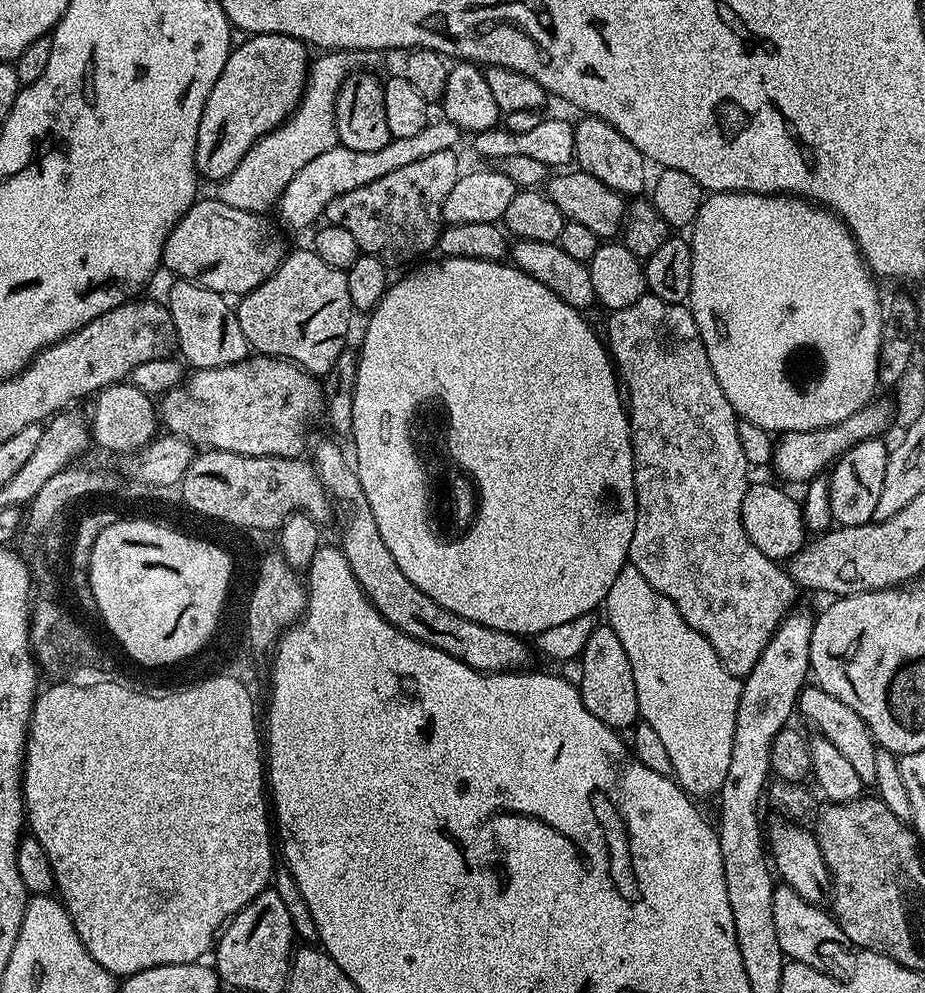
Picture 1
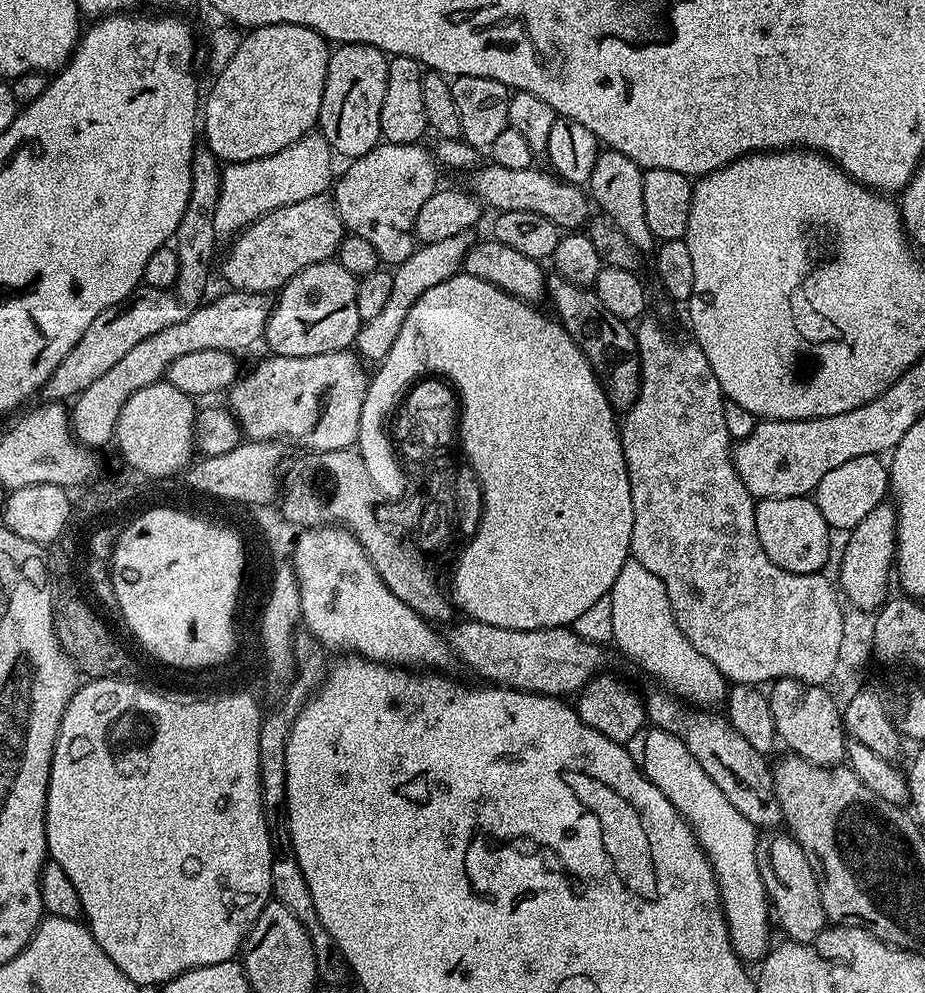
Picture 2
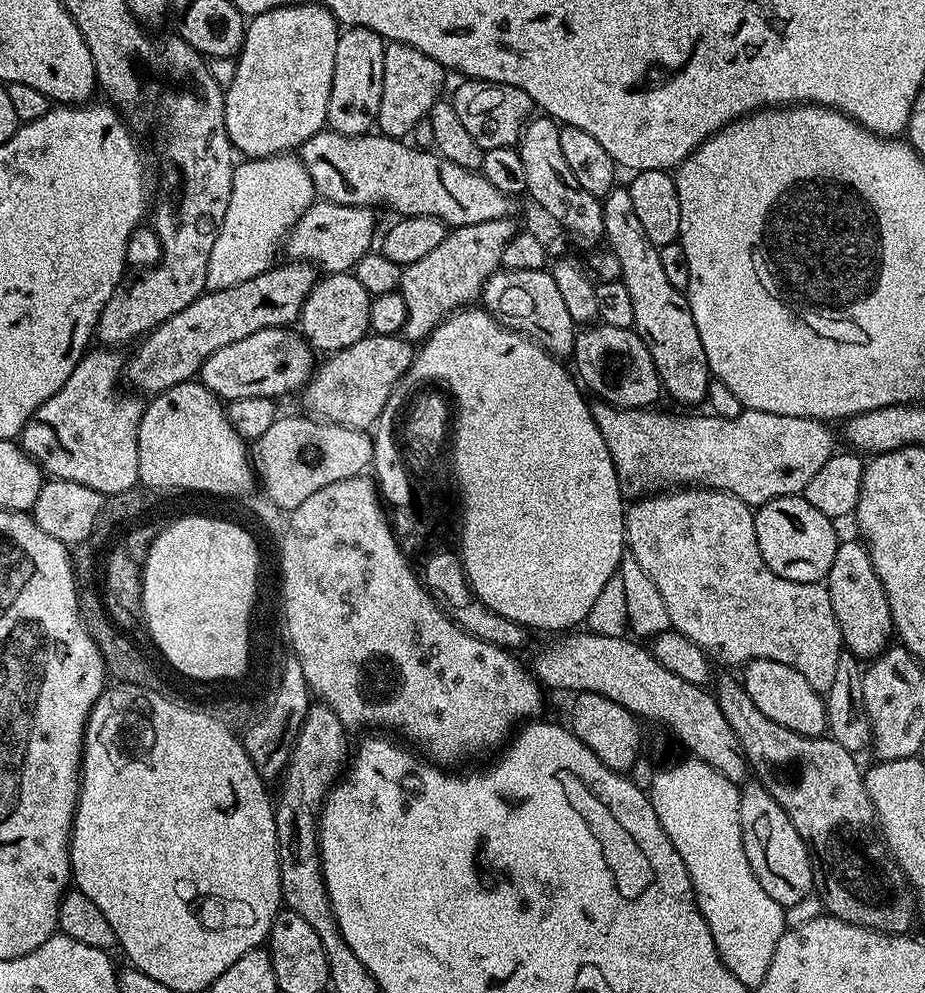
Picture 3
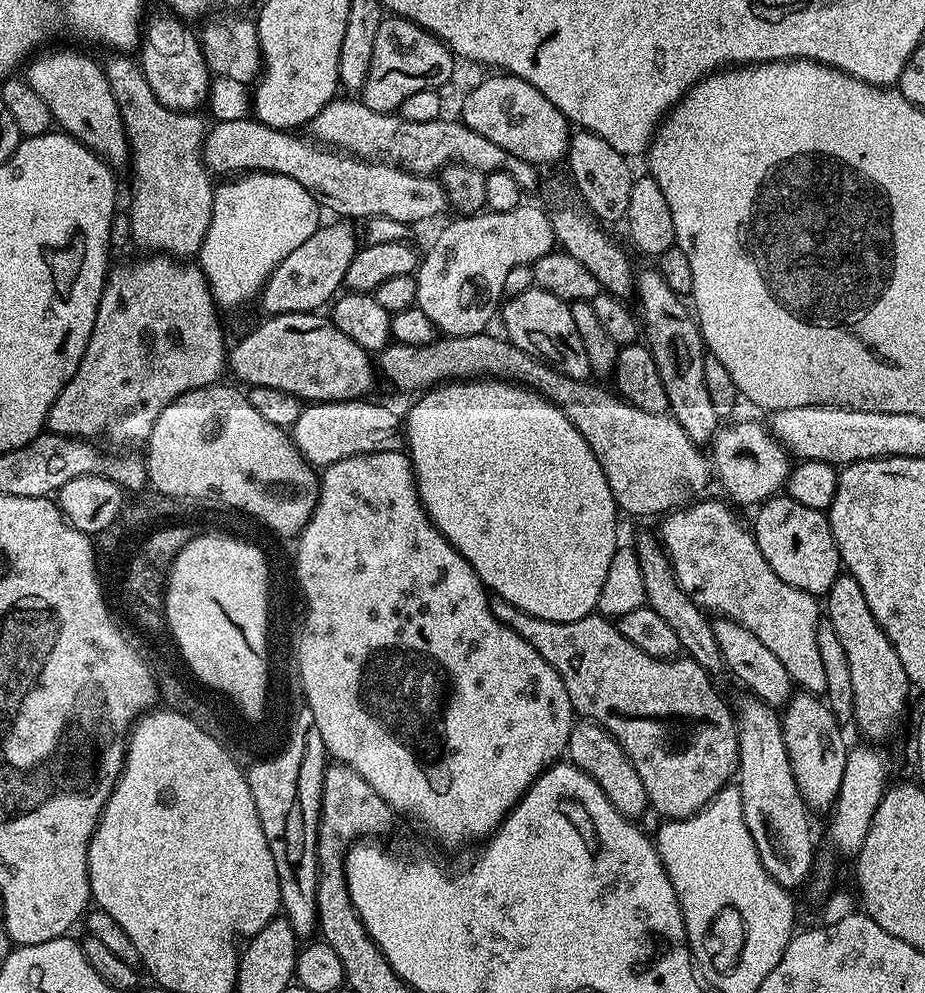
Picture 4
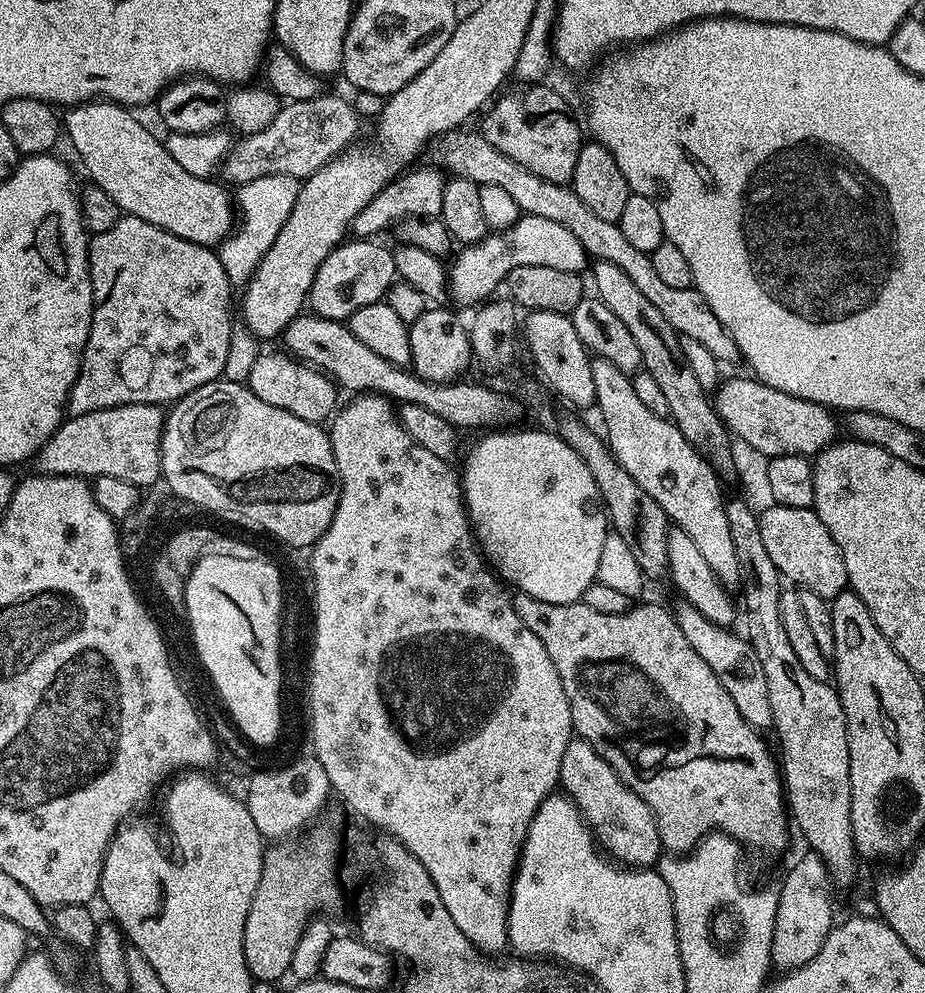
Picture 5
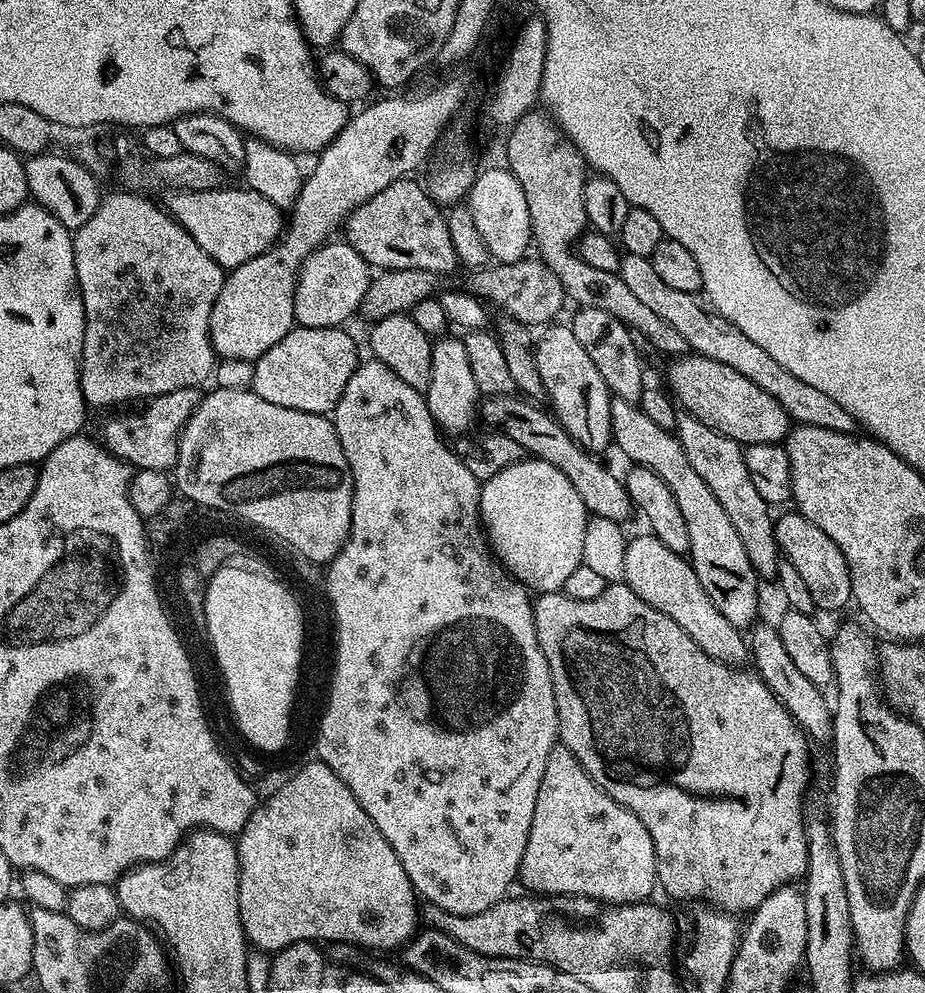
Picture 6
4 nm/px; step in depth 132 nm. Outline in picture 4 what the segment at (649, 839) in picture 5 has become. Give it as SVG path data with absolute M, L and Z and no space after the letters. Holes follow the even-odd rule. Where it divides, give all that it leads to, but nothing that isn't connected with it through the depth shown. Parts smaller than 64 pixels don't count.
M586 719L573 723L566 756L571 763L578 765L587 776L594 778L594 782L598 782L598 786L602 786L606 798L610 798L610 802L624 816L640 818L636 816L642 815L644 811L646 813L649 811L646 786L642 786L642 778L638 778L638 770L634 770L630 758L622 750L620 743L601 724L594 724Z

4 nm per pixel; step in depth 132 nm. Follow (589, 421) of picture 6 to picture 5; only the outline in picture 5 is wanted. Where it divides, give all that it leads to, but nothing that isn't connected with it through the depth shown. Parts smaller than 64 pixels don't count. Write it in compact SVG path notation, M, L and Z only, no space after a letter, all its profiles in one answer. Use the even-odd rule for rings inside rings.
M550 310L528 312L522 320L522 340L528 343L528 352L536 363L538 371L544 375L543 383L553 388L562 399L576 408L592 408L594 398L594 377L590 375L592 356L584 347L578 330L574 330L571 315Z

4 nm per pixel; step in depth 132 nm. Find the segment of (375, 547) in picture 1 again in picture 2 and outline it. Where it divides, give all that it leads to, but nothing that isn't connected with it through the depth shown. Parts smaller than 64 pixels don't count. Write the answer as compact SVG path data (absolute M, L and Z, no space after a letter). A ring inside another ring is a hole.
M467 618L461 619L461 621L461 624L453 623L451 625L453 628L446 632L448 646L457 661L461 660L470 671L477 672L484 679L481 681L487 682L489 685L513 688L519 692L537 692L543 696L564 698L569 695L567 692L579 693L584 685L603 669L600 667L604 664L605 649L601 645L591 644L578 638L578 634L573 632L571 627L510 630Z

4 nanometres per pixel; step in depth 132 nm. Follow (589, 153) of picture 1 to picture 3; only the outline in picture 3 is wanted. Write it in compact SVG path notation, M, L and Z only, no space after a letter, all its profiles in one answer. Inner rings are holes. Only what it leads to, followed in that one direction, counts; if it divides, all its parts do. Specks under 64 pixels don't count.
M613 186L602 200L603 239L622 266L620 279L630 290L634 306L632 328L642 338L654 366L658 370L660 387L680 404L701 404L708 398L710 373L706 362L706 350L702 350L702 338L698 338L698 326L694 326L694 314L688 305L687 295L681 289L670 286L662 266L660 249L646 238L642 225L634 211L627 187Z

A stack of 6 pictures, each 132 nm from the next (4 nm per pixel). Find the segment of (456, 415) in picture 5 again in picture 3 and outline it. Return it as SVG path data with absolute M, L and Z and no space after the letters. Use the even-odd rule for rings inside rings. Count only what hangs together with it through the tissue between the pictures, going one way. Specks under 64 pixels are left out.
M288 326L267 328L238 342L230 342L230 346L222 346L222 350L214 350L200 367L198 380L224 402L238 398L281 398L303 389L317 367L315 358L312 345L299 331Z

